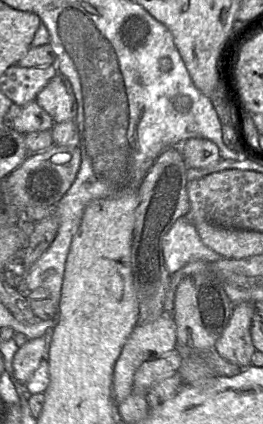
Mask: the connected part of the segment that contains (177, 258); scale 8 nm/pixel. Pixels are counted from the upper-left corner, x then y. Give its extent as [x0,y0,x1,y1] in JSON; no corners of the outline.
[162,215,224,275]

